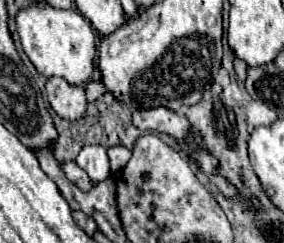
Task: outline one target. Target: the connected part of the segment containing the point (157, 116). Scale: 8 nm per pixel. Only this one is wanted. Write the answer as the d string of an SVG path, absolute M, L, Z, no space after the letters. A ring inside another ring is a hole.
M148 108L148 110L134 110L132 114L134 124L140 130L148 132L164 132L176 138L180 144L190 136L190 122L186 116L172 112L170 108Z

